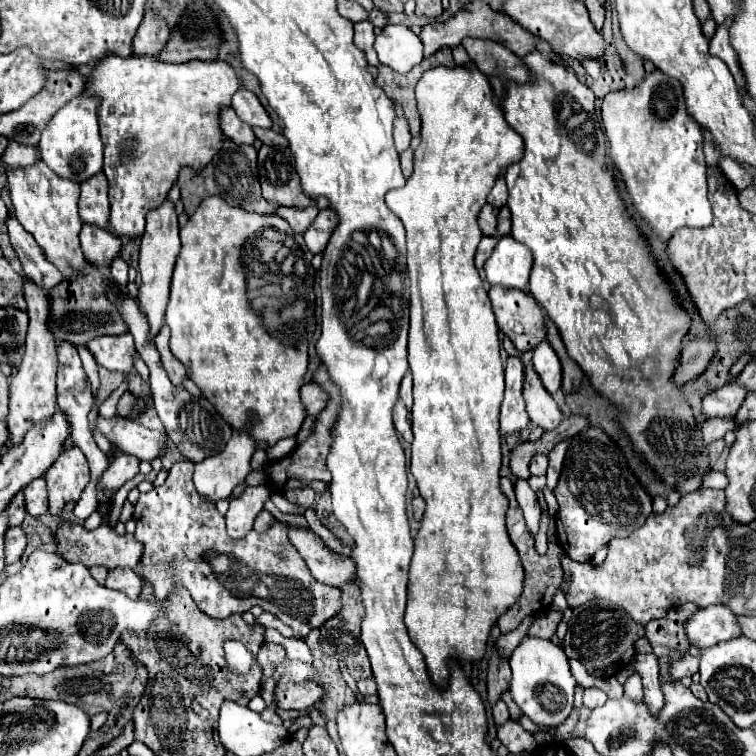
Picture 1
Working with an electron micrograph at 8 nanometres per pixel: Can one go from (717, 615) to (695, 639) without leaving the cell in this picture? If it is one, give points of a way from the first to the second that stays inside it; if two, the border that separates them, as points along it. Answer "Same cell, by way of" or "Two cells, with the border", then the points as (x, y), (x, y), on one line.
Same cell, by way of (701, 623)

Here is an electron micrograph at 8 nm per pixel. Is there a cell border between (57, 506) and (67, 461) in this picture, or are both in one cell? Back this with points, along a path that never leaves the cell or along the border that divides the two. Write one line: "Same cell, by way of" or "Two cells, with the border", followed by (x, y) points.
Same cell, by way of (59, 484)

